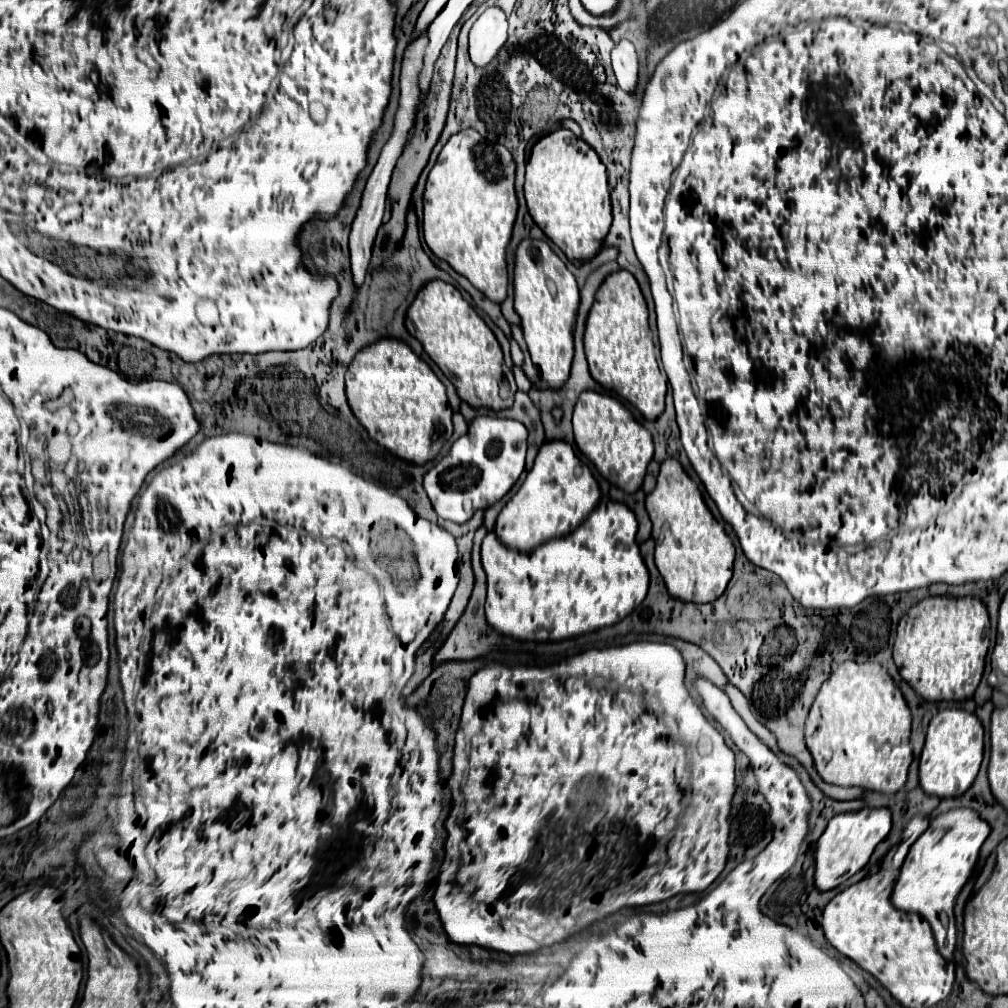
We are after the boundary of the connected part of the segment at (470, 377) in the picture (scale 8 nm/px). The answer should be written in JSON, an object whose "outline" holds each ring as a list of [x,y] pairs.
{"outline":[[[443,280],[427,282],[407,308],[405,328],[413,338],[423,344],[431,360],[453,382],[459,398],[471,408],[485,406],[493,410],[503,410],[511,406],[513,398],[505,400],[499,396],[501,378],[509,378],[509,368],[503,362],[501,346],[495,334],[465,302],[465,298],[455,286]]]}

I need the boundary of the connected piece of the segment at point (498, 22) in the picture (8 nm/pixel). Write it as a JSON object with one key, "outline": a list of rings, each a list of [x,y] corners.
{"outline":[[[499,8],[485,10],[469,32],[469,56],[475,66],[487,66],[507,42],[507,16]]]}

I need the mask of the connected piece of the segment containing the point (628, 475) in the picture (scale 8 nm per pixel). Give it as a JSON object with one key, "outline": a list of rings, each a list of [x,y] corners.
{"outline":[[[585,390],[573,412],[573,430],[579,450],[609,482],[617,484],[625,492],[637,492],[641,488],[647,464],[653,458],[653,440],[649,430],[633,418],[621,400],[609,394]]]}

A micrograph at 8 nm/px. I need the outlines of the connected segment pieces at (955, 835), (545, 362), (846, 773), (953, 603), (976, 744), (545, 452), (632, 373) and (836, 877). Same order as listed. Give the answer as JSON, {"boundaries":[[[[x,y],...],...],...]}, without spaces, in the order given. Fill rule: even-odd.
{"boundaries":[[[[953,808],[933,820],[933,824],[921,834],[921,838],[911,846],[905,864],[901,868],[899,880],[893,890],[893,904],[905,912],[917,912],[933,928],[937,948],[945,954],[945,960],[953,958],[955,950],[955,898],[969,880],[983,842],[987,840],[991,828],[989,824],[971,808]]],[[[525,238],[515,252],[515,302],[513,308],[521,318],[525,342],[543,386],[559,388],[569,378],[573,360],[573,322],[579,308],[579,288],[575,276],[563,260],[543,240]]],[[[853,660],[843,662],[831,678],[823,682],[805,726],[807,748],[811,750],[815,768],[825,782],[835,786],[863,786],[877,792],[897,792],[905,784],[907,770],[913,762],[909,736],[911,712],[893,678],[881,664],[857,664]]],[[[925,598],[901,618],[893,660],[911,688],[925,700],[967,700],[983,676],[989,650],[989,614],[979,598]]],[[[947,708],[929,722],[925,748],[919,764],[919,782],[927,794],[939,798],[961,796],[975,782],[983,762],[983,726],[979,718],[961,708]]],[[[563,440],[545,442],[539,448],[535,464],[523,486],[501,510],[495,524],[495,534],[505,546],[521,552],[533,550],[549,538],[573,532],[595,510],[599,496],[601,492],[597,480],[593,478],[589,466],[577,458],[575,450]]],[[[617,270],[609,274],[597,290],[585,324],[585,356],[591,376],[629,400],[647,420],[655,420],[665,410],[667,382],[655,358],[647,304],[631,272]]],[[[865,808],[859,812],[837,814],[817,842],[817,852],[815,852],[817,888],[833,890],[845,882],[845,876],[849,880],[855,872],[859,872],[869,862],[877,844],[887,838],[889,830],[891,830],[891,812],[887,808]]]]}

